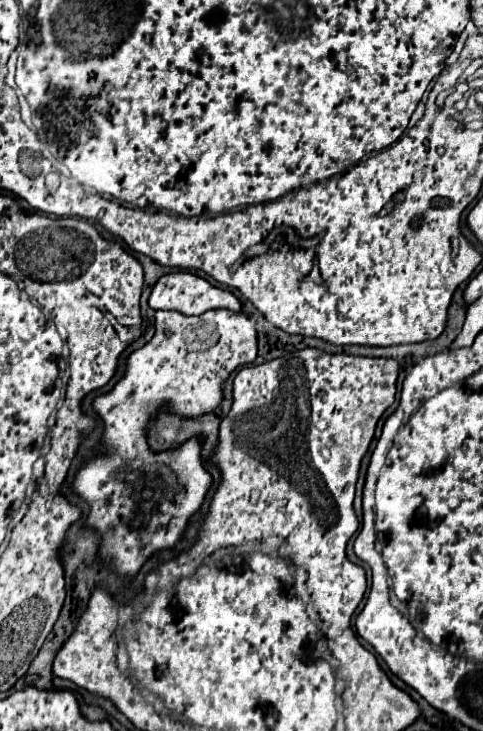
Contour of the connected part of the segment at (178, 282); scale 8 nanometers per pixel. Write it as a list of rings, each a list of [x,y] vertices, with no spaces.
[[[176,271],[176,273],[168,273],[168,275],[160,277],[150,293],[148,303],[156,311],[158,309],[172,309],[172,311],[180,311],[184,315],[200,315],[208,309],[220,309],[220,307],[236,311],[236,313],[242,311],[240,301],[230,291],[222,291],[222,289],[210,285],[206,279],[202,279],[194,273],[188,273],[188,271]]]

